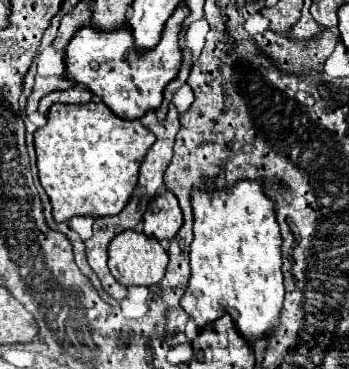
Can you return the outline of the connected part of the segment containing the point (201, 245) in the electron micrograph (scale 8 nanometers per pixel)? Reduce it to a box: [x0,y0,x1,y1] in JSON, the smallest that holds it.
[182,180,284,340]

